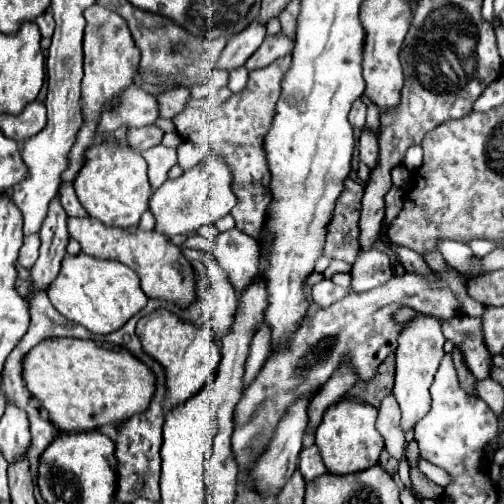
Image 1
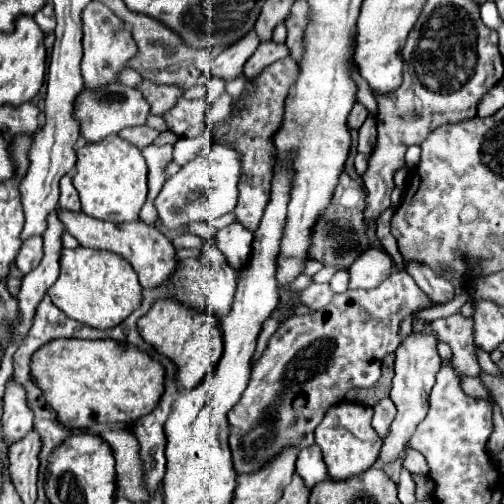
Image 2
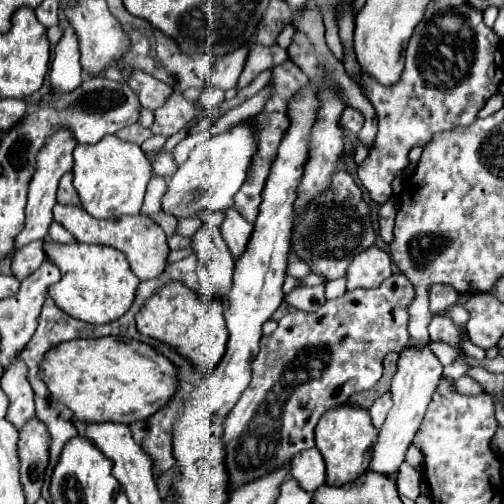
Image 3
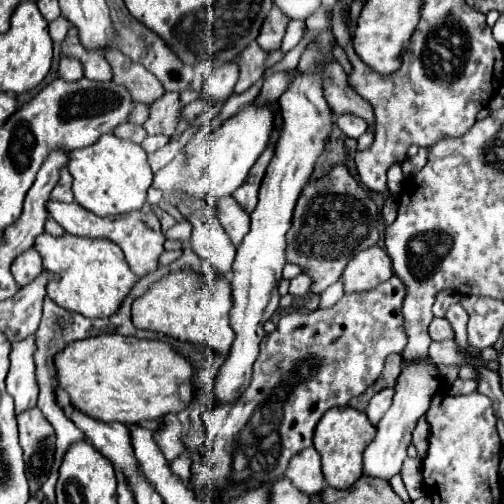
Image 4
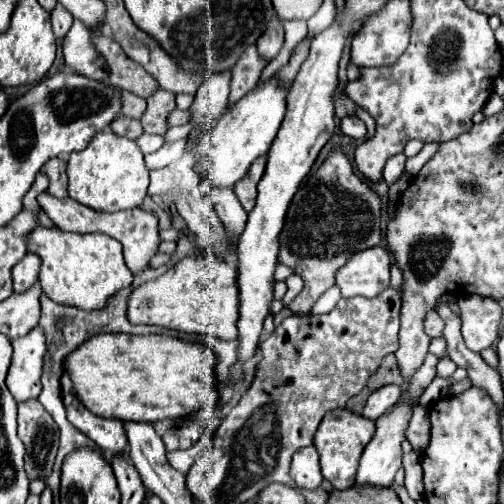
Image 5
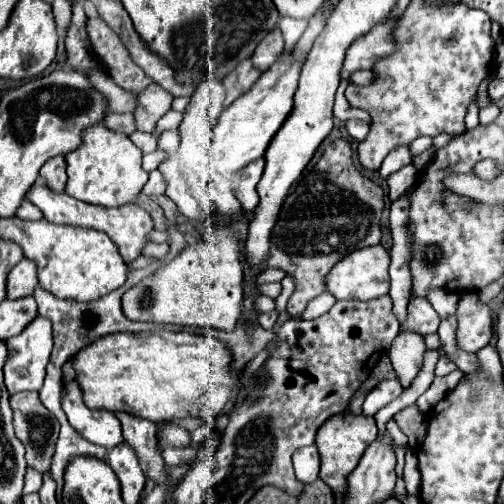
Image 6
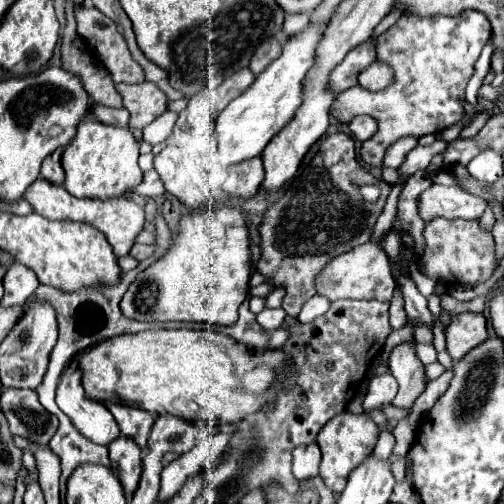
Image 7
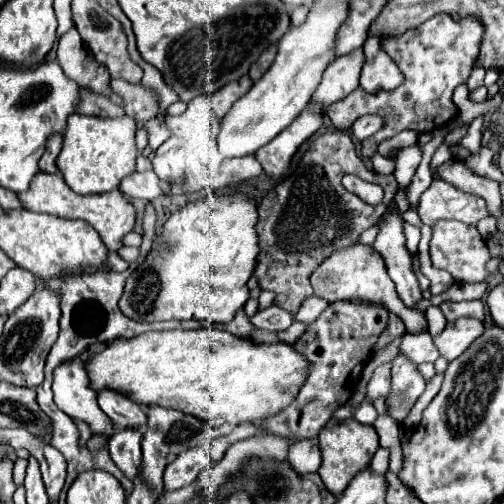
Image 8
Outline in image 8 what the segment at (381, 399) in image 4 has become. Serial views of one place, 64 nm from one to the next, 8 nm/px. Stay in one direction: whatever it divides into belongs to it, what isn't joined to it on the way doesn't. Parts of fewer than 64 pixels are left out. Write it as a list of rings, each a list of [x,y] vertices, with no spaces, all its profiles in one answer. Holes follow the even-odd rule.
[[[384,364],[376,368],[372,380],[368,382],[368,402],[374,402],[376,398],[388,398],[390,392],[390,364]]]

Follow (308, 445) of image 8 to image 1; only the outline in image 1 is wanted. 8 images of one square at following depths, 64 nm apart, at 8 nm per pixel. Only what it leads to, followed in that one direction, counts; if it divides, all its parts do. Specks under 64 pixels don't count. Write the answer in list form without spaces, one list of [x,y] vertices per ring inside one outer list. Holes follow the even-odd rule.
[[[310,446],[310,448],[304,448],[298,456],[298,470],[302,472],[304,480],[314,480],[322,474],[326,474],[326,466],[322,464],[322,458],[320,458],[320,452],[316,446]]]

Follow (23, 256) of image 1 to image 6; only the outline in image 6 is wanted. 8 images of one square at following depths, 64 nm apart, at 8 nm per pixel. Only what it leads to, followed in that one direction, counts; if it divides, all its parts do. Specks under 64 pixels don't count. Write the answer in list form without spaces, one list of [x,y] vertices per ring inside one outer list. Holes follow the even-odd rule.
[[[28,258],[20,260],[8,274],[8,298],[16,300],[34,292],[38,284],[36,278],[36,264]]]

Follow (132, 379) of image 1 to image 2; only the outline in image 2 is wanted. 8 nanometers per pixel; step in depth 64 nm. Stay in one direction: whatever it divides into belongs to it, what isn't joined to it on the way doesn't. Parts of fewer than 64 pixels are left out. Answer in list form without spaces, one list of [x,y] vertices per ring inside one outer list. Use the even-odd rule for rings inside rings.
[[[64,338],[52,340],[36,352],[36,360],[32,360],[32,380],[36,380],[36,386],[44,394],[46,404],[56,412],[60,424],[66,424],[66,428],[86,430],[102,422],[130,426],[130,422],[152,412],[164,390],[164,368],[130,344],[118,344],[114,340]]]

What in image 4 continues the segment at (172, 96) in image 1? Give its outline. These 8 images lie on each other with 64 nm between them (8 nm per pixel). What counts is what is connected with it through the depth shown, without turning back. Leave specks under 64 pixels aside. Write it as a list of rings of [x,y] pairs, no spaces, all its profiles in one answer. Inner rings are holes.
[[[116,46],[106,52],[106,60],[114,70],[114,82],[126,86],[136,102],[152,106],[166,92],[154,74],[150,74],[144,66],[130,62]]]

